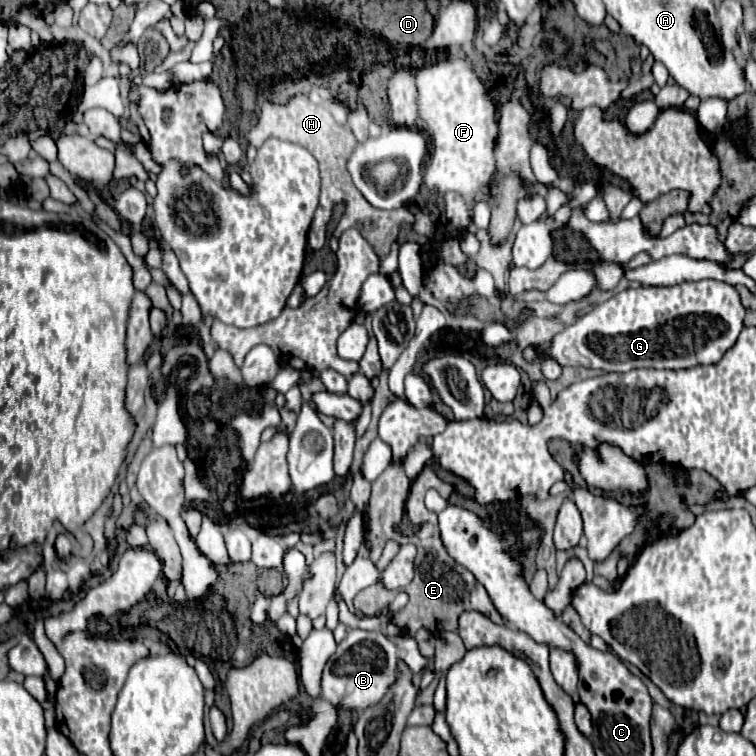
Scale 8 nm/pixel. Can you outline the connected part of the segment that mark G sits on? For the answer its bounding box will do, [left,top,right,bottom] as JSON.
[522,281,744,371]

